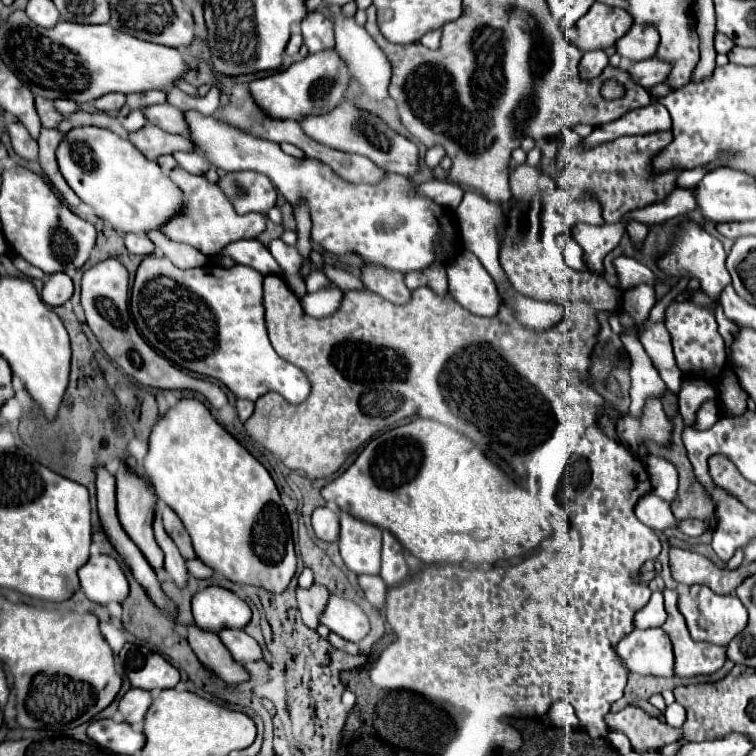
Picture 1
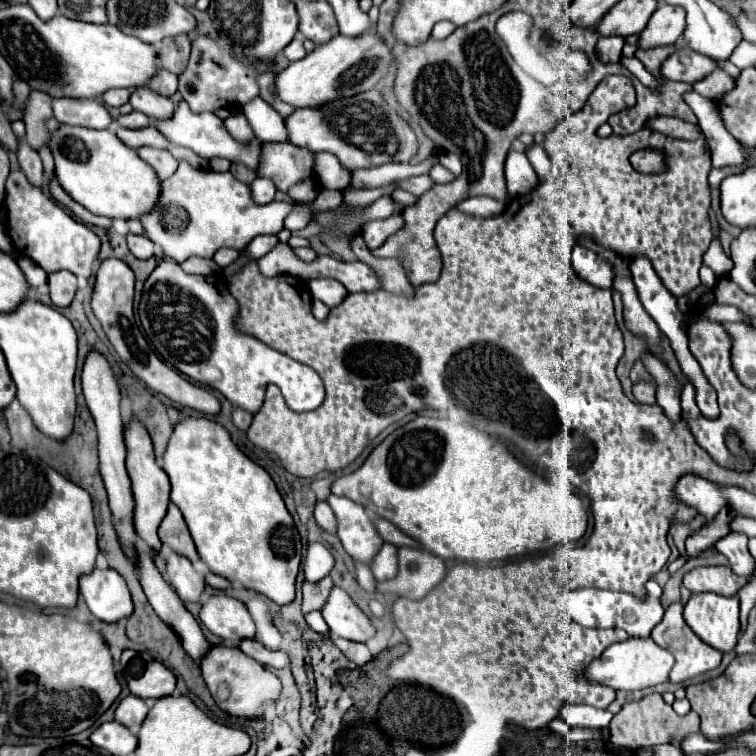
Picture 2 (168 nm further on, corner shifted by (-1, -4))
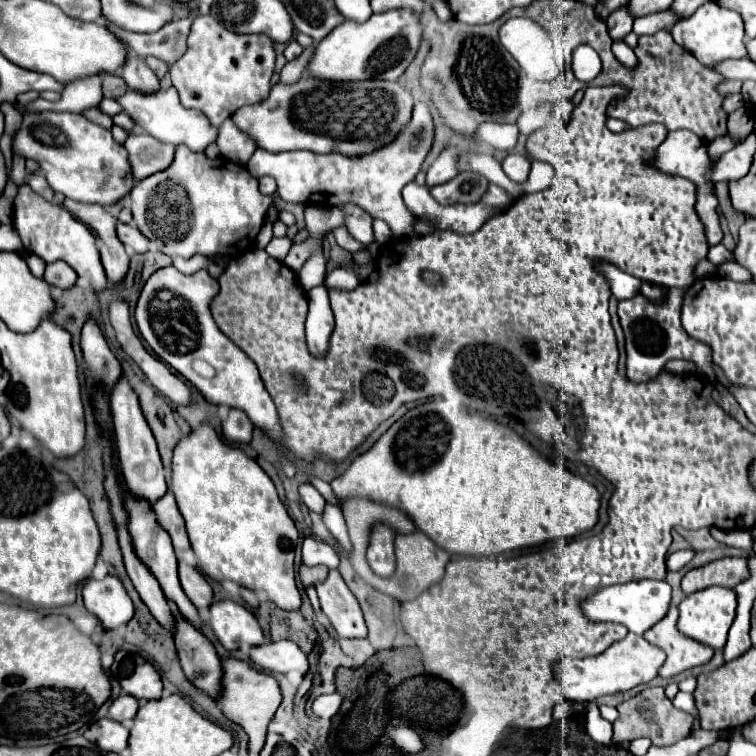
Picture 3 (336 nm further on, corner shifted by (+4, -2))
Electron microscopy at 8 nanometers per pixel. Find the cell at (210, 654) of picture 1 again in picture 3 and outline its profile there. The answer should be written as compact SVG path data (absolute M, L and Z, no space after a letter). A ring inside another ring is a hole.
M234 657L224 659L222 669L224 669L224 679L220 683L220 697L216 697L216 703L220 705L222 713L230 721L238 723L248 733L250 751L260 753L264 739L266 739L266 727L272 721L272 717L282 701L278 681L272 675L268 675L264 671L256 671L250 663L244 663Z

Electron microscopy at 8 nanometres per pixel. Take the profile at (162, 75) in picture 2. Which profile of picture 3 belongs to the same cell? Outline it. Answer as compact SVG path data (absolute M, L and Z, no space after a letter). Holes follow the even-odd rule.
M146 57L144 63L146 63L154 73L156 73L158 79L162 79L162 77L168 73L168 69L170 69L164 61L160 61L160 59L156 59L156 57Z

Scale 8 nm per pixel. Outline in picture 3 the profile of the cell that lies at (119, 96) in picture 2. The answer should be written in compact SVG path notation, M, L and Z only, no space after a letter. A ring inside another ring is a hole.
M104 75L102 89L104 89L104 97L108 97L108 99L118 99L128 91L122 77L116 77L116 75Z

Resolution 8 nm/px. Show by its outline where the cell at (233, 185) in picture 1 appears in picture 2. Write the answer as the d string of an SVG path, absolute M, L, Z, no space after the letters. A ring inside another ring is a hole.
M257 177L253 183L251 183L251 191L253 191L253 199L255 203L269 203L273 201L273 195L275 195L275 183L271 179L265 179L265 177Z

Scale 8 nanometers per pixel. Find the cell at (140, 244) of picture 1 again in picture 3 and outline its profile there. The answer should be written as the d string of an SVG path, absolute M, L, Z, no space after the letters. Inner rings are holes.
M118 223L116 231L118 231L118 239L120 239L126 247L132 247L136 253L146 253L146 251L148 251L148 239L146 239L134 225Z

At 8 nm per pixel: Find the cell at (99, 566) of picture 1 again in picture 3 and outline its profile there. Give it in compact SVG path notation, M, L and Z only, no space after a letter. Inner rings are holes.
M106 575L102 581L88 579L82 587L82 599L86 609L102 621L104 629L116 629L134 615L132 599L114 575Z

